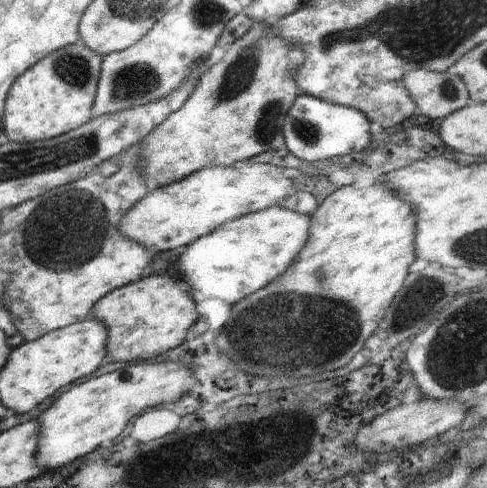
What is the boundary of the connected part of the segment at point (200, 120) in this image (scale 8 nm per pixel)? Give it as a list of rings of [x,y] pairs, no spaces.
[[[260,23],[258,28],[249,30],[241,39],[228,46],[219,62],[197,76],[196,86],[184,104],[143,138],[137,165],[140,160],[148,160],[141,173],[145,182],[151,176],[158,187],[164,187],[204,167],[241,165],[253,156],[287,148],[283,122],[297,96],[304,94],[296,84],[295,74],[305,61],[306,54],[294,43],[276,36],[269,26],[268,23]]]

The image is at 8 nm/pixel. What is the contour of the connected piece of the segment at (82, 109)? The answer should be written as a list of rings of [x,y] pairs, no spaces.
[[[82,39],[48,54],[21,74],[7,92],[4,111],[4,130],[10,141],[31,143],[48,140],[88,122],[93,116],[93,102],[97,91],[103,56],[90,50]]]

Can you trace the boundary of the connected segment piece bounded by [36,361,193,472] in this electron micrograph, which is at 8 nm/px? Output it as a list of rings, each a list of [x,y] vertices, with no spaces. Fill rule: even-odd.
[[[145,361],[72,386],[36,419],[39,422],[37,463],[42,472],[62,468],[95,451],[108,438],[120,436],[134,416],[141,415],[146,409],[176,402],[189,391],[192,382],[191,369],[184,363]]]

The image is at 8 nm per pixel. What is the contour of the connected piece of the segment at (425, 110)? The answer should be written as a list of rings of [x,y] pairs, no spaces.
[[[413,69],[403,78],[417,104],[417,112],[431,120],[442,120],[470,104],[469,92],[458,75]]]

